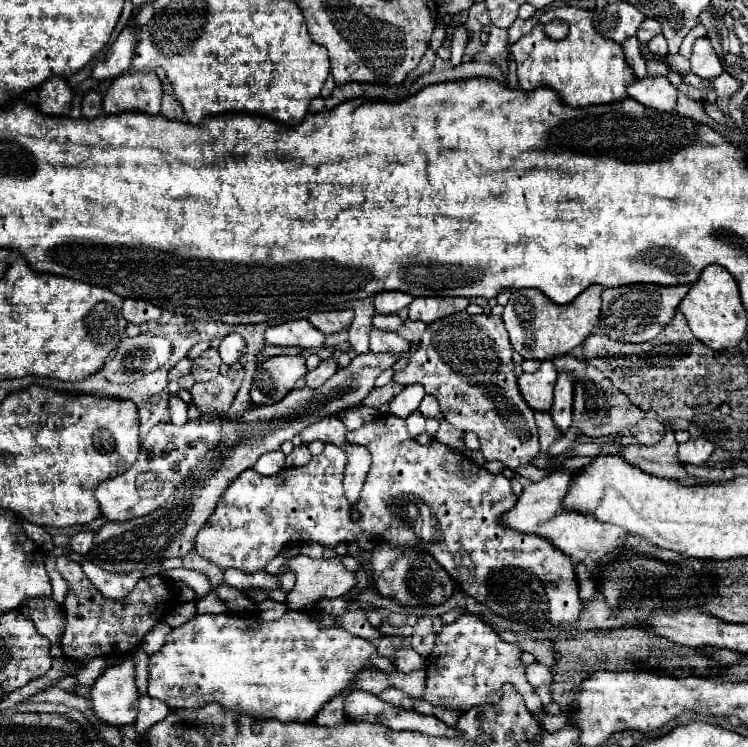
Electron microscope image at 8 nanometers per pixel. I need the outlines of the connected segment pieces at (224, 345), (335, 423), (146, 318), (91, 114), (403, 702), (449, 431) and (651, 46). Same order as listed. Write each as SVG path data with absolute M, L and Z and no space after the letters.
M228 334L222 338L220 346L218 346L218 352L220 352L220 358L224 364L234 364L236 360L240 360L240 354L242 354L242 348L244 348L244 338L238 336L238 334Z
M326 416L326 418L320 418L318 422L306 426L302 430L300 438L304 444L308 444L312 440L322 440L322 442L342 446L342 444L346 444L346 426L342 424L342 420L338 420L338 416Z
M124 300L124 308L122 308L122 316L128 322L134 322L134 324L158 320L160 312L162 310L158 306L154 306L150 302L144 302L144 300Z
M90 90L90 92L84 94L82 114L84 114L86 118L96 118L96 116L102 114L102 96L100 96L100 92Z
M392 686L390 688L386 688L379 697L395 706L400 706L407 710L414 710L412 698L402 690L398 690L398 688Z
M444 418L440 420L440 428L436 432L438 442L442 442L446 446L452 446L452 450L456 450L456 452L464 452L464 440L462 438L464 438L462 432L458 432L452 424L446 424Z
M662 34L654 36L650 42L648 42L648 50L652 54L658 54L658 56L666 56L668 54L668 48L666 48L666 38Z

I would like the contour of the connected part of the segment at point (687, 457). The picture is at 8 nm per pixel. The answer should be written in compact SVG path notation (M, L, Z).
M692 438L678 446L678 460L682 464L686 464L686 462L688 464L704 464L712 452L714 452L714 444L710 444L710 440Z

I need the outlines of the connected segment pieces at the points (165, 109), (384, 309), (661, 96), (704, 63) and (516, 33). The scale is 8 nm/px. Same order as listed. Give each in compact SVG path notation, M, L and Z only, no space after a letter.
M164 94L160 114L166 116L166 118L172 118L172 120L182 120L184 118L184 110L182 110L182 106L178 104L178 100L172 94Z
M378 292L374 296L374 308L378 314L396 314L406 308L414 298L406 292Z
M646 76L630 84L628 96L648 108L660 112L674 112L678 90L674 84L670 84L666 76Z
M698 38L694 42L690 62L692 62L692 72L706 80L714 80L718 74L722 74L722 64L716 52L712 50L708 38Z
M536 14L530 20L516 20L508 30L508 42L514 44L516 40L520 40L524 34L528 34L534 28L534 24L536 24Z

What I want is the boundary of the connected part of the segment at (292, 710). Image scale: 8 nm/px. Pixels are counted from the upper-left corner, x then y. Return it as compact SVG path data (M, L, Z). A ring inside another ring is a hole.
M286 610L282 618L260 622L256 614L196 614L186 624L174 628L164 646L150 656L148 694L174 708L202 708L210 702L222 704L226 710L250 716L276 718L282 724L310 724L314 716L342 692L350 692L362 670L374 670L370 656L376 646L366 638L354 636L338 624L320 626L314 612Z

